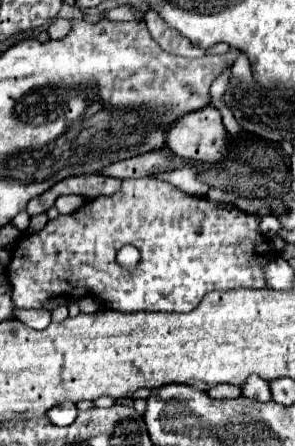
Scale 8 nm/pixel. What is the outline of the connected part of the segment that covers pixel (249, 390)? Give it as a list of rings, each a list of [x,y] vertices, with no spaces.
[[[249,375],[249,379],[241,385],[241,395],[255,401],[271,401],[271,391],[267,381],[259,379],[257,375]]]

